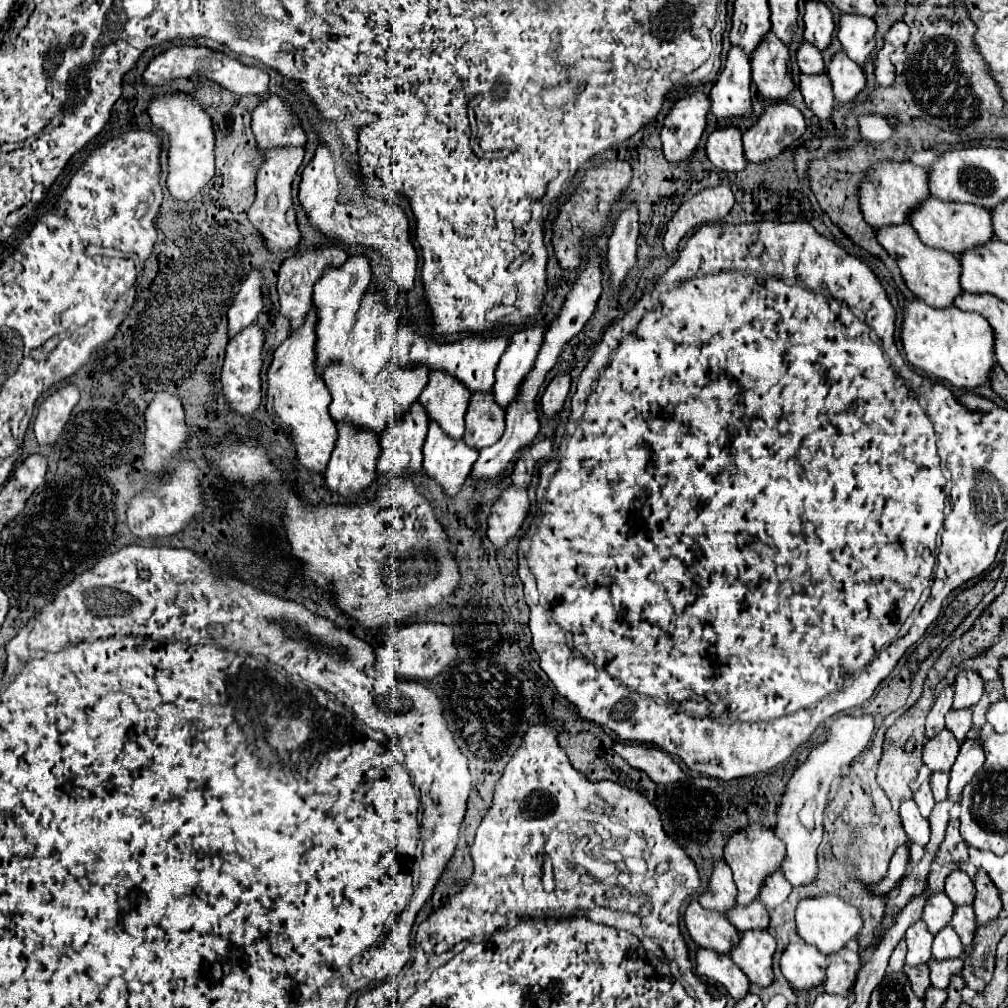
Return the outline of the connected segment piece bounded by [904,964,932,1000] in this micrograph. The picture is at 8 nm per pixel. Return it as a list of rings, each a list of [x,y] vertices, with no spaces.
[[[924,964],[924,966],[920,966],[920,968],[904,968],[904,972],[908,974],[908,978],[910,978],[910,982],[912,982],[912,990],[916,992],[916,996],[920,998],[920,1000],[924,1000],[924,996],[926,996],[926,990],[932,986],[930,984],[930,968]]]

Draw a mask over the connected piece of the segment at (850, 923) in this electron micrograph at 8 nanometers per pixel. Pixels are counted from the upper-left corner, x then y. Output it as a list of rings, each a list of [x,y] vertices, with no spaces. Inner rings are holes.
[[[818,896],[818,898],[808,898],[802,900],[796,908],[796,926],[798,926],[798,936],[806,942],[816,946],[824,956],[832,956],[846,948],[850,940],[856,940],[864,922],[860,912],[844,902],[838,896]]]

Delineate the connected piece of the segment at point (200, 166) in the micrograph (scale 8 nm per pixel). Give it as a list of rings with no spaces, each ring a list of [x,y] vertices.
[[[182,92],[152,100],[148,114],[152,118],[152,124],[168,134],[170,148],[168,148],[166,188],[170,196],[178,202],[194,200],[216,174],[216,156],[214,156],[216,136],[208,114],[200,108],[200,104],[192,96],[186,96]]]

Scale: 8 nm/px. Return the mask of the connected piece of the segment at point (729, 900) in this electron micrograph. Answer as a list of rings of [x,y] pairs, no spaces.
[[[718,860],[716,868],[710,876],[708,890],[700,896],[698,902],[706,910],[726,914],[728,910],[732,910],[736,906],[736,896],[738,896],[738,890],[732,880],[732,870],[728,868],[728,864],[724,860]]]

